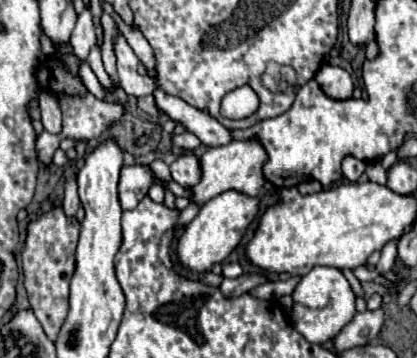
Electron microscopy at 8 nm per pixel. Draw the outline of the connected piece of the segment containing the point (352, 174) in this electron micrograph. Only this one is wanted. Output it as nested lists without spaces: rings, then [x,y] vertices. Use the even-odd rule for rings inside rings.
[[[350,154],[344,156],[344,160],[342,160],[342,172],[350,182],[356,182],[364,174],[364,168],[366,168],[366,162],[362,162]]]

